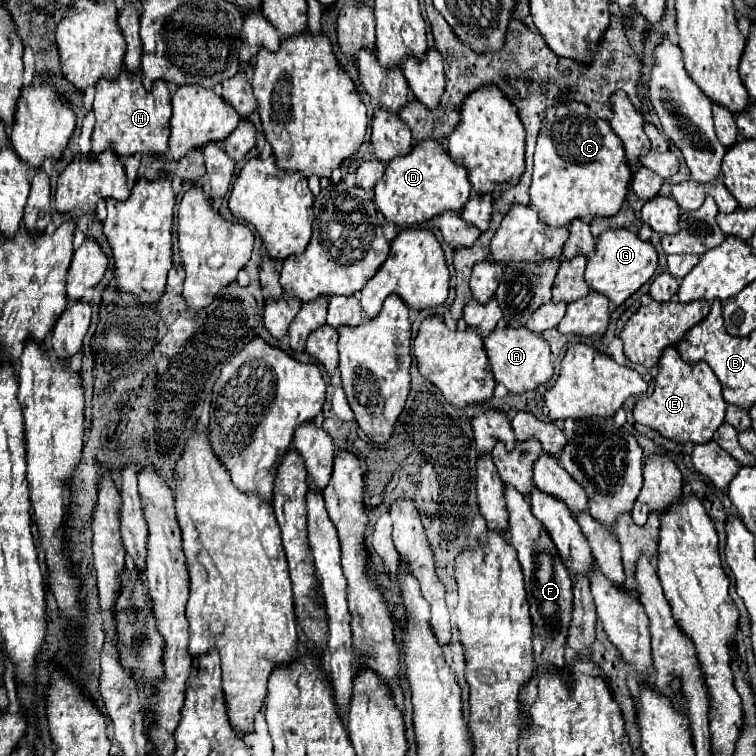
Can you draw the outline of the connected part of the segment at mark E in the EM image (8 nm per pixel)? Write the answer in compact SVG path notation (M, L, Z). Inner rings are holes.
M667 346L657 364L655 390L651 396L637 400L633 418L675 442L703 444L713 438L713 432L725 418L725 400L721 396L721 384L707 362L687 364L681 360L675 346Z

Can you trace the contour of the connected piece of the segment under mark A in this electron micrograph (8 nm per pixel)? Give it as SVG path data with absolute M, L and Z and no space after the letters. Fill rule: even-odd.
M497 326L485 338L485 350L487 350L489 366L491 366L495 380L501 382L511 394L521 394L521 392L533 390L553 376L549 342L541 334L535 334L533 330L529 330L525 326L521 326L521 328Z

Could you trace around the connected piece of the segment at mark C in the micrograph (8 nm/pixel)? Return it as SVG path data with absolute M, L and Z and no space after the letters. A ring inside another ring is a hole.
M563 102L551 108L551 116L543 116L541 132L537 138L537 148L533 156L533 182L531 182L531 204L543 222L551 226L567 226L573 218L593 218L593 216L613 216L625 196L631 182L631 168L625 162L625 150L617 134L611 130L609 122L595 116L591 108L583 102Z

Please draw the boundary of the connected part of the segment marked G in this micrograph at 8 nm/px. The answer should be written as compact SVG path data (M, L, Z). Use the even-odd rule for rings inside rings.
M609 228L597 238L595 254L587 260L585 278L589 288L605 294L613 304L625 302L633 292L637 292L657 270L657 250L653 242L641 240L629 228Z

